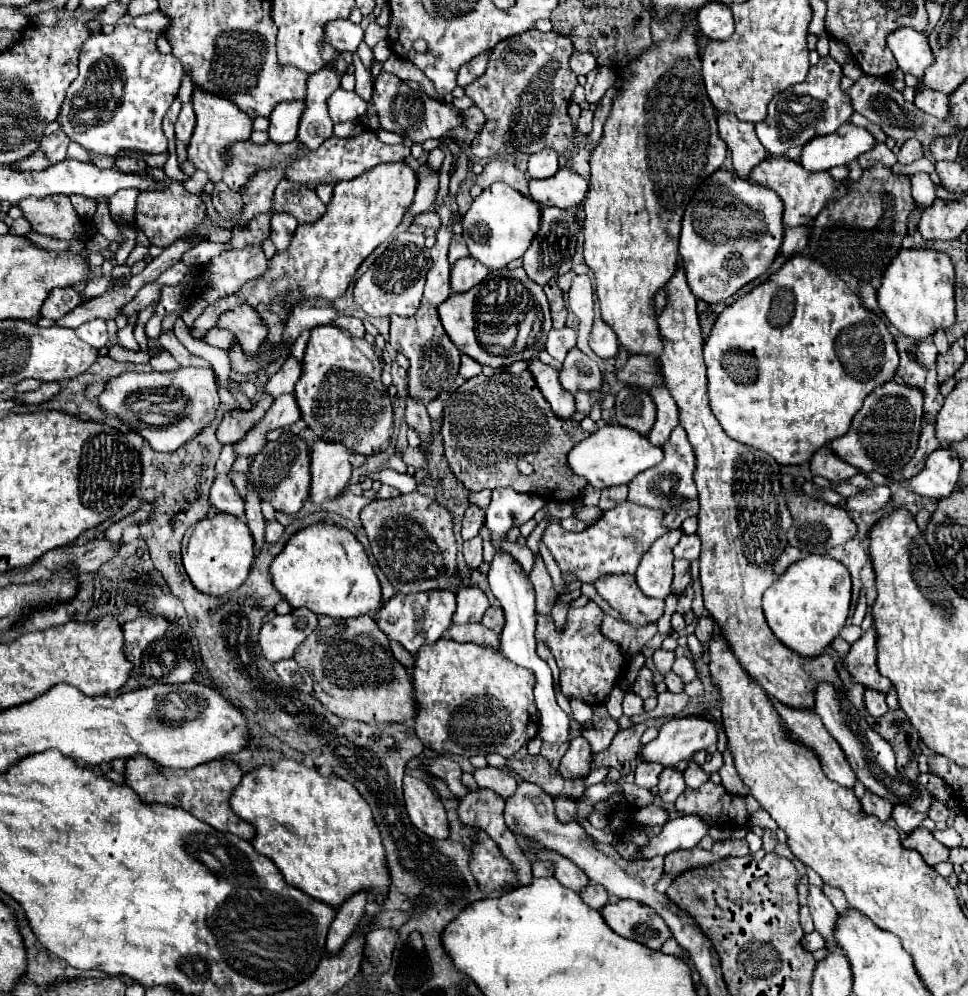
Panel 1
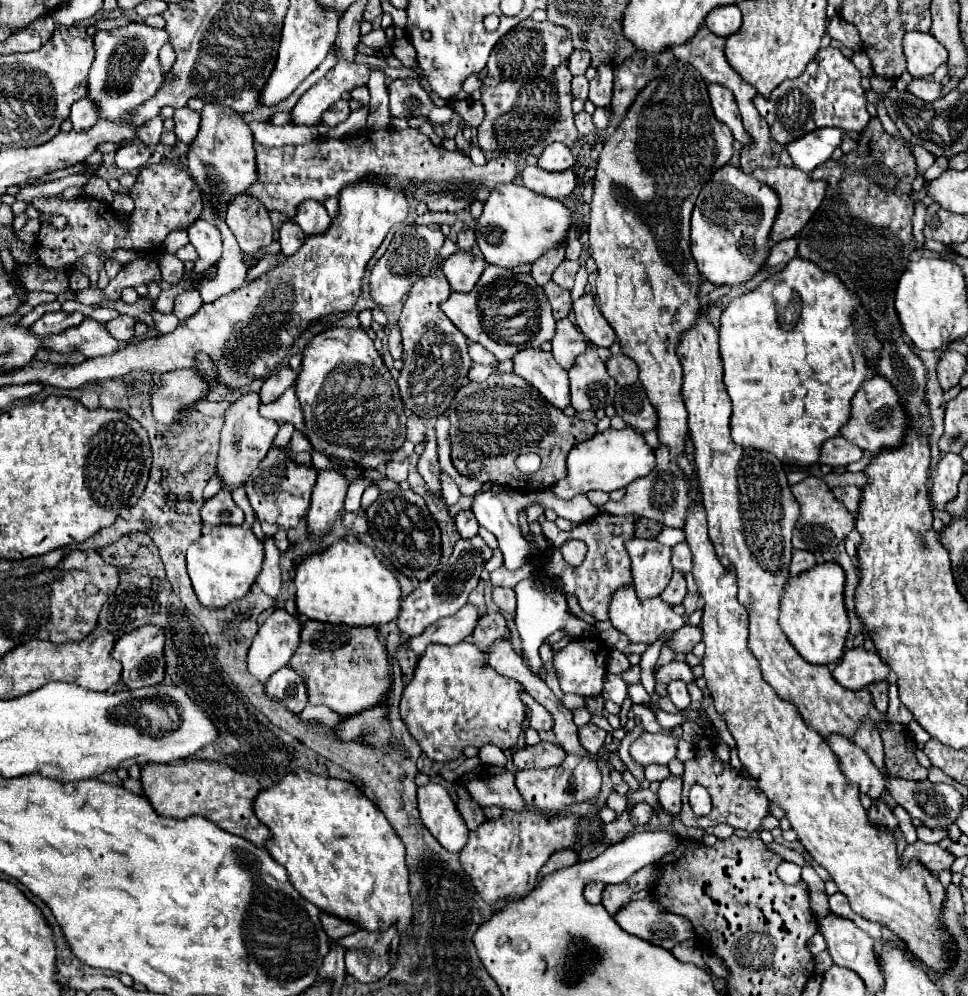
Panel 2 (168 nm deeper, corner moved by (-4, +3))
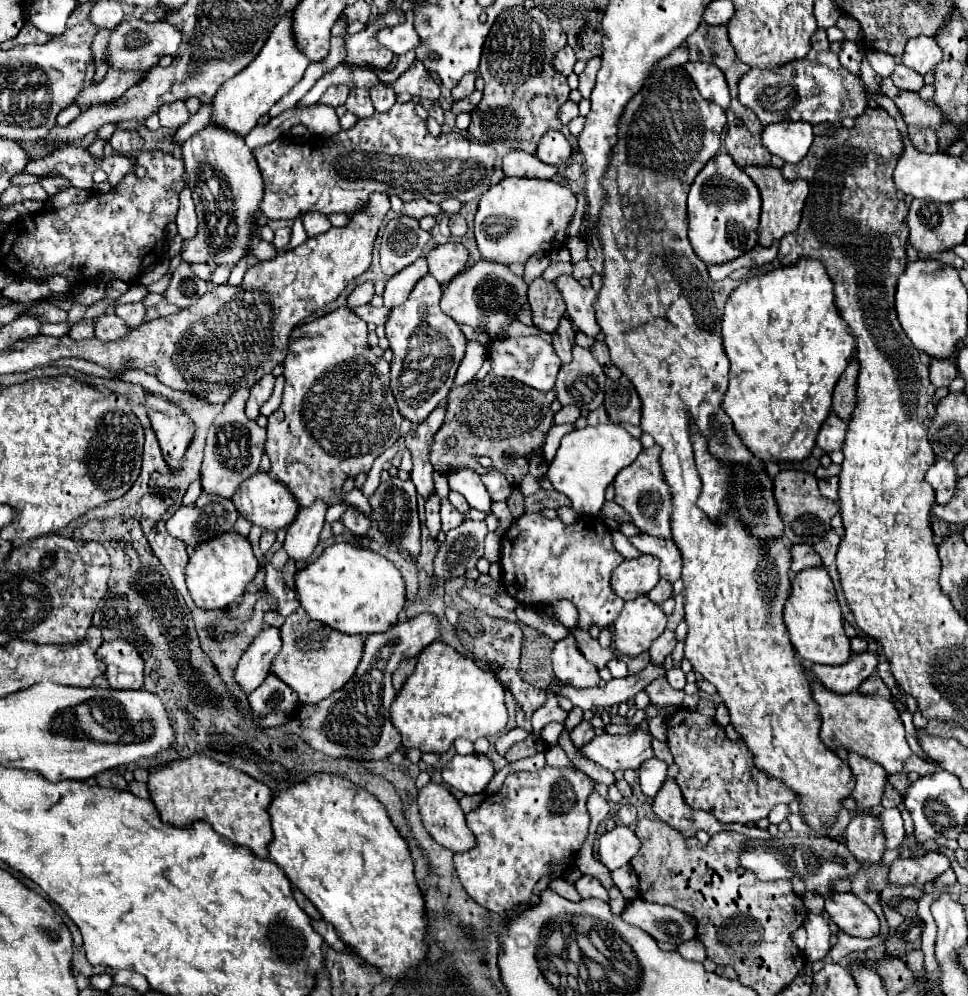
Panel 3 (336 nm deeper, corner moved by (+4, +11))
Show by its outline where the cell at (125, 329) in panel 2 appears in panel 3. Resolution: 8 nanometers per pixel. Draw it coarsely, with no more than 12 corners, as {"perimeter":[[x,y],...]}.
{"perimeter":[[142,303],[118,305],[118,315],[132,329],[144,321]]}

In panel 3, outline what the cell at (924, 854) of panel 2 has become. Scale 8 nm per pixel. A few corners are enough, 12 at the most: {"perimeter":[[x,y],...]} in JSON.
{"perimeter":[[942,853],[896,859],[890,865],[894,885],[922,887],[950,867]]}

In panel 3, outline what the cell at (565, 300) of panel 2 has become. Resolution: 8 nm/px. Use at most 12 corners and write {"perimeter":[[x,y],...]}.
{"perimeter":[[538,277],[528,301],[534,325],[554,333],[566,311],[556,283]]}

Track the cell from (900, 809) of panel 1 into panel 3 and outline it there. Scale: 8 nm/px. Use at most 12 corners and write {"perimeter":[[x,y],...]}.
{"perimeter":[[900,811],[880,815],[888,849],[900,847],[906,837]]}

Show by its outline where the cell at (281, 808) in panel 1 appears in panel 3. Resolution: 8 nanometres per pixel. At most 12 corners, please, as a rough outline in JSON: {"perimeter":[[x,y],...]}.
{"perimeter":[[274,793],[270,859],[388,979],[424,961],[424,897],[372,793]]}

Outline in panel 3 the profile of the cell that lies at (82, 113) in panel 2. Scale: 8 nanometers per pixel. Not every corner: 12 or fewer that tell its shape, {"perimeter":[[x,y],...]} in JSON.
{"perimeter":[[110,69],[76,99],[76,107],[112,103],[144,73]]}

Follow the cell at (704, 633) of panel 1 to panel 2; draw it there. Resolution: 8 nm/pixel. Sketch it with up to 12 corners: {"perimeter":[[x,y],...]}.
{"perimeter":[[684,625],[668,639],[674,653],[688,653],[700,643],[700,629]]}

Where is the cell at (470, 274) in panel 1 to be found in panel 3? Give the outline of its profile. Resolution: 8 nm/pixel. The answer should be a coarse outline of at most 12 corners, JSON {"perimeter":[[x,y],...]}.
{"perimeter":[[462,243],[438,245],[426,255],[430,273],[450,283],[468,265]]}

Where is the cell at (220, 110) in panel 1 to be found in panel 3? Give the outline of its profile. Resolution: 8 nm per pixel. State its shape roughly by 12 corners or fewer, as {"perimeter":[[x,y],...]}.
{"perimeter":[[244,137],[182,143],[200,233],[180,259],[236,265],[264,181]]}

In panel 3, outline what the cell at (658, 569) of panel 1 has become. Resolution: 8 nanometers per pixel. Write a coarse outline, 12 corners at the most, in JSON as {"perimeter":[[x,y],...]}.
{"perimeter":[[648,553],[622,561],[612,573],[624,601],[646,595],[660,579]]}

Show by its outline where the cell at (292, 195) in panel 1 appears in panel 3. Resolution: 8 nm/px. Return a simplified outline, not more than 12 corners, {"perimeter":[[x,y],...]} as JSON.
{"perimeter":[[300,213],[310,237],[332,227],[322,213]]}

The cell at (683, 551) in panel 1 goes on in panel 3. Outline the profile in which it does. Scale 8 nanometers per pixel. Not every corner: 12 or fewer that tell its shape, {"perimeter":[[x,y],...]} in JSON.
{"perimeter":[[630,537],[642,553],[660,559],[660,577],[674,583],[682,571],[680,549],[672,539]]}

